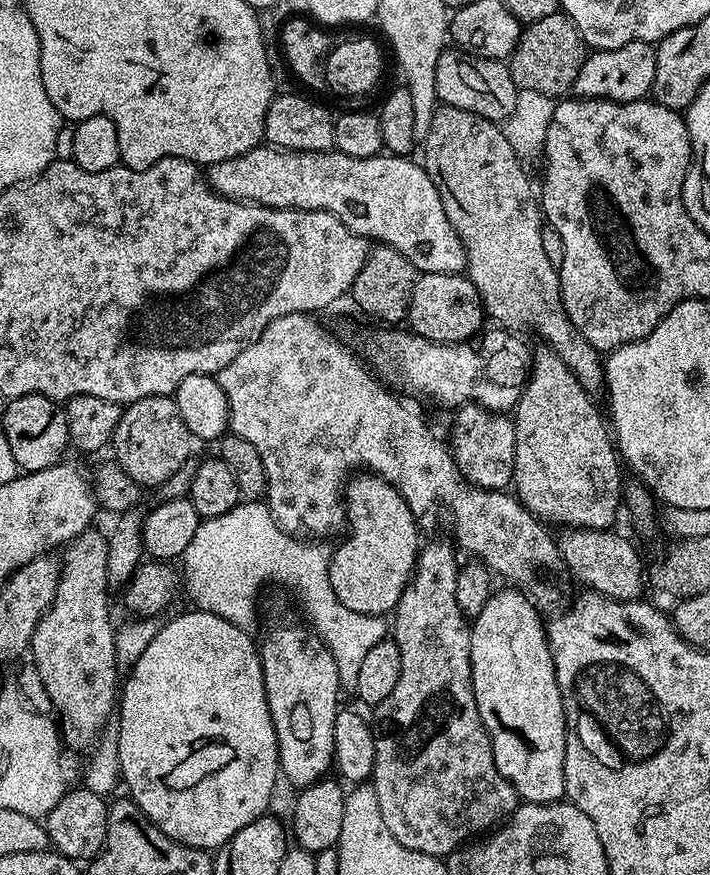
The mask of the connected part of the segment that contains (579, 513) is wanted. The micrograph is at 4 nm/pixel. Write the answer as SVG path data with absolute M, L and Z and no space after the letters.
M540 346L532 352L532 366L528 383L514 409L516 445L514 446L514 495L525 508L536 515L545 525L565 524L565 529L606 528L611 529L616 515L622 512L621 461L610 435L609 425L600 417L593 397L580 385L578 378L558 358L554 349Z

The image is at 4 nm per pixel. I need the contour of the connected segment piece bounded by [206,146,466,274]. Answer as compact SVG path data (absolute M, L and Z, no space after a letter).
M259 146L251 148L246 154L238 158L230 158L226 162L218 162L207 169L206 179L211 184L212 189L227 200L247 200L250 204L261 204L271 208L297 208L298 210L322 210L334 214L340 222L347 226L351 232L357 232L360 236L368 237L369 241L379 242L381 245L398 250L404 257L413 264L417 273L437 272L446 274L447 272L463 273L466 268L466 253L454 226L450 226L450 218L446 218L446 210L442 206L442 198L430 178L430 174L424 169L423 163L412 161L408 156L394 156L391 154L381 154L370 158L350 158L350 154L342 154L335 150L326 152L286 152L283 148L271 146Z

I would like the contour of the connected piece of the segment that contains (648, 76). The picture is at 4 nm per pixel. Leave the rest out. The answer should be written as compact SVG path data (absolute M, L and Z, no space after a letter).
M632 40L626 46L596 50L586 56L571 91L582 100L642 100L652 91L655 65L656 50L647 40Z

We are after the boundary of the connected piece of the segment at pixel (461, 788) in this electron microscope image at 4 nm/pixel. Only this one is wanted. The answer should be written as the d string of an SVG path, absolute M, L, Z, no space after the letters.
M440 540L433 544L425 543L416 558L416 569L395 606L393 620L390 620L390 636L396 641L402 658L398 686L390 690L390 698L375 705L377 720L371 721L374 770L370 783L374 794L378 794L382 822L386 822L390 834L394 834L402 846L441 858L451 856L477 834L487 833L518 807L514 786L502 778L494 762L488 731L478 714L470 662L472 629L462 610L458 610L458 598L454 598L454 590L458 590L460 564L456 560L457 549L449 544Z

